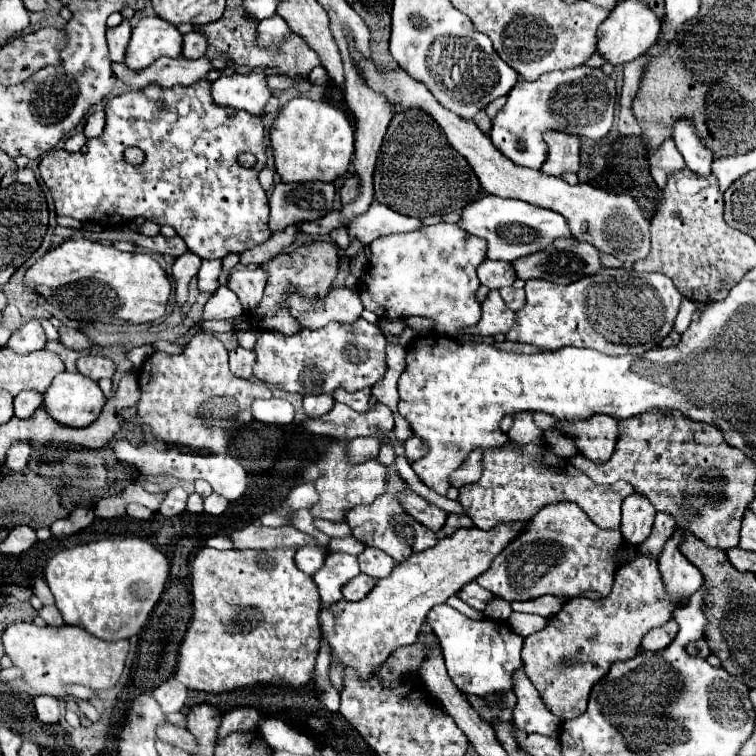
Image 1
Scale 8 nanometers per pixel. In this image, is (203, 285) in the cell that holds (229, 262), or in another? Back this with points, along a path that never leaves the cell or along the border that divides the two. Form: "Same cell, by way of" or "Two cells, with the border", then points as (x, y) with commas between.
Two cells, with the border (219, 286), (218, 279), (221, 275), (223, 265), (222, 260)

